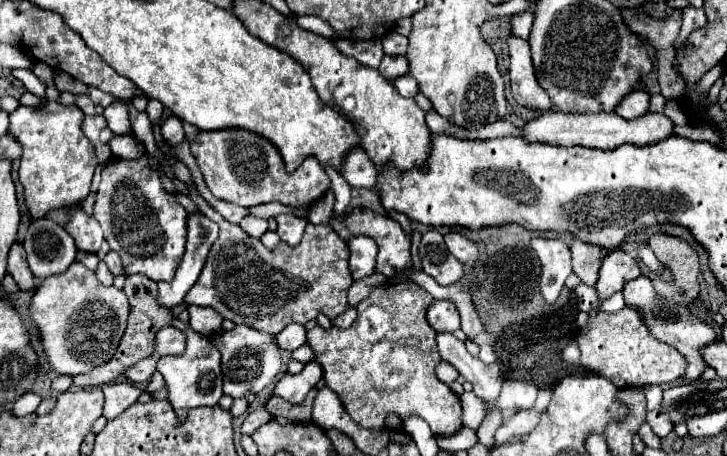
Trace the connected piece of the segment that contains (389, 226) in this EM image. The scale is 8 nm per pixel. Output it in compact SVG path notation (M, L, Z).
M357 208L353 210L353 214L347 216L345 222L339 222L337 218L331 220L331 226L335 228L335 232L343 238L343 240L349 240L353 234L365 234L369 238L373 238L379 246L379 256L377 256L377 272L385 274L387 278L407 270L413 266L413 258L411 258L411 236L401 228L399 222L395 222L393 218L387 218L387 216L381 216L381 214L375 214L373 210L367 210L367 208Z

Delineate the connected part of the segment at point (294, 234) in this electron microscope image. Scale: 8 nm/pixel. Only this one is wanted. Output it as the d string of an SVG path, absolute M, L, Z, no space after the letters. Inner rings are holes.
M277 214L275 220L279 224L277 234L283 242L287 242L287 244L299 244L301 242L301 236L303 236L303 230L307 224L303 218L297 218L293 214Z

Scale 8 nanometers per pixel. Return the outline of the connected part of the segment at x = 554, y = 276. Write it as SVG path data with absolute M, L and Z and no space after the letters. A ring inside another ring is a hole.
M535 238L531 242L531 248L537 252L541 260L541 294L547 302L555 302L561 288L565 286L567 276L573 272L571 270L571 252L569 246L561 240L545 240L545 238Z

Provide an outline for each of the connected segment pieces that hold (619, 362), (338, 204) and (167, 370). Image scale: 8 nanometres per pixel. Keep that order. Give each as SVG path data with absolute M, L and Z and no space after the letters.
M629 306L617 314L599 312L585 328L585 334L577 338L577 344L581 348L581 366L611 380L619 390L671 384L685 372L685 358L671 346L657 342L657 338L645 330L645 324L641 324L641 314Z
M325 170L329 172L329 178L331 178L331 190L335 194L335 208L333 208L333 214L335 216L345 216L347 214L347 208L349 208L349 202L351 202L351 186L345 182L345 178L341 174L337 174L335 170Z
M187 328L187 348L181 356L165 356L157 364L157 370L165 378L167 386L167 400L171 402L179 424L185 422L191 408L197 406L215 406L219 398L223 396L223 374L221 374L221 354L217 354L217 348L209 342L207 336L197 334L195 330Z

